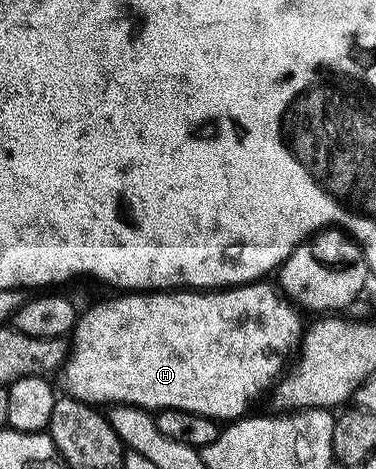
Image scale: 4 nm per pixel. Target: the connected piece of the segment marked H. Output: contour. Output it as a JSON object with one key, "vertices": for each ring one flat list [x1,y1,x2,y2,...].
{"vertices":[[268,282,246,284,242,288,227,290,169,290,151,294,120,294,117,297,117,300,108,300,105,304,98,305,97,308,89,307,79,317,74,341,70,346,68,363,62,369,64,384,68,387,67,395,84,404,93,406,129,404,135,408,147,408,153,414,166,410,186,410,190,414,202,414,217,422,235,422,245,419,255,409,252,407,255,406,259,396,267,397,275,389,285,375,294,354,299,353,300,345,304,343,306,323,304,324,303,318,305,319,305,317,302,315,301,309,293,306,288,297,281,293,279,287,272,285,271,288]]}

